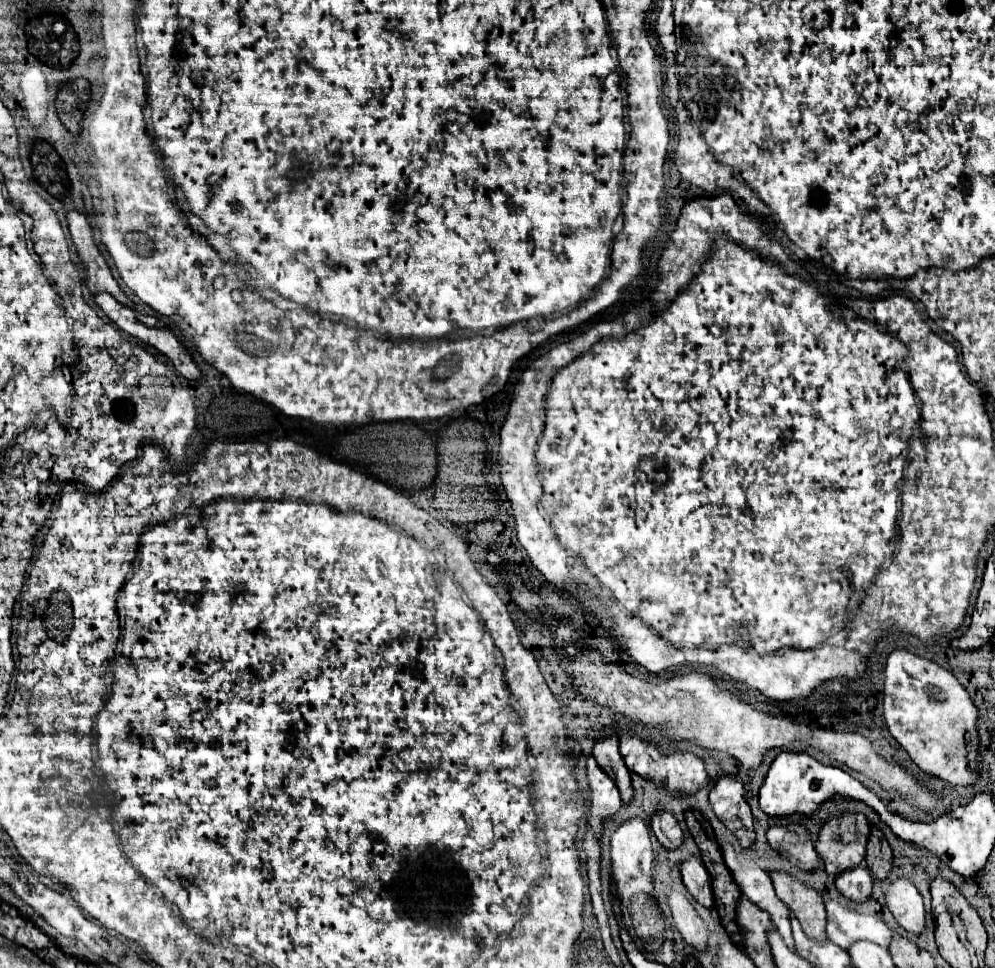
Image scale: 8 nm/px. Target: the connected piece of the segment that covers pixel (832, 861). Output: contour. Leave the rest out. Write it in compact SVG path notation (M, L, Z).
M838 814L828 818L816 842L816 852L824 860L824 868L830 876L840 874L866 856L866 842L870 834L870 824L864 814Z

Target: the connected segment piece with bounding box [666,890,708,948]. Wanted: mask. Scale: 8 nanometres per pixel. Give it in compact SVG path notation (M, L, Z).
M668 890L666 902L670 906L674 924L676 924L678 932L682 934L682 938L696 948L706 948L708 946L708 928L702 924L700 916L692 908L692 904L676 890Z

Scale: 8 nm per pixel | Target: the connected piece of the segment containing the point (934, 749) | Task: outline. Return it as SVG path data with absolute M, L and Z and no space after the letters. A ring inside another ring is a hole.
M906 648L890 652L884 668L884 718L890 734L920 770L960 786L976 782L978 710L968 692L960 688L960 682L946 668ZM928 688L938 688L942 700L930 698Z

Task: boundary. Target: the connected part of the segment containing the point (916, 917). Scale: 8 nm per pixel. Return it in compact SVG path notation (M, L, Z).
M908 878L890 882L886 890L886 904L900 926L920 934L924 930L924 904L916 886Z

